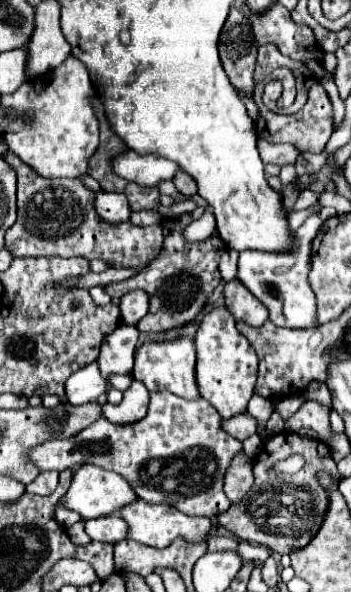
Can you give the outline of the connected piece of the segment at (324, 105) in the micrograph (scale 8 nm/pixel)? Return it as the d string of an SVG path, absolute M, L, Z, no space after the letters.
M270 76L264 78L260 84L256 84L254 87L254 100L256 100L256 106L260 110L260 120L264 120L264 138L274 138L272 142L288 142L292 146L296 146L298 152L314 152L314 154L320 154L326 146L326 142L330 140L330 134L332 134L332 104L328 100L328 94L326 90L322 88L322 84L314 84L310 88L310 96L308 96L308 102L304 106L304 110L300 110L298 114L290 114L290 116L278 116L274 112L270 112L268 108L264 108L262 102L262 94L265 85L270 81Z

